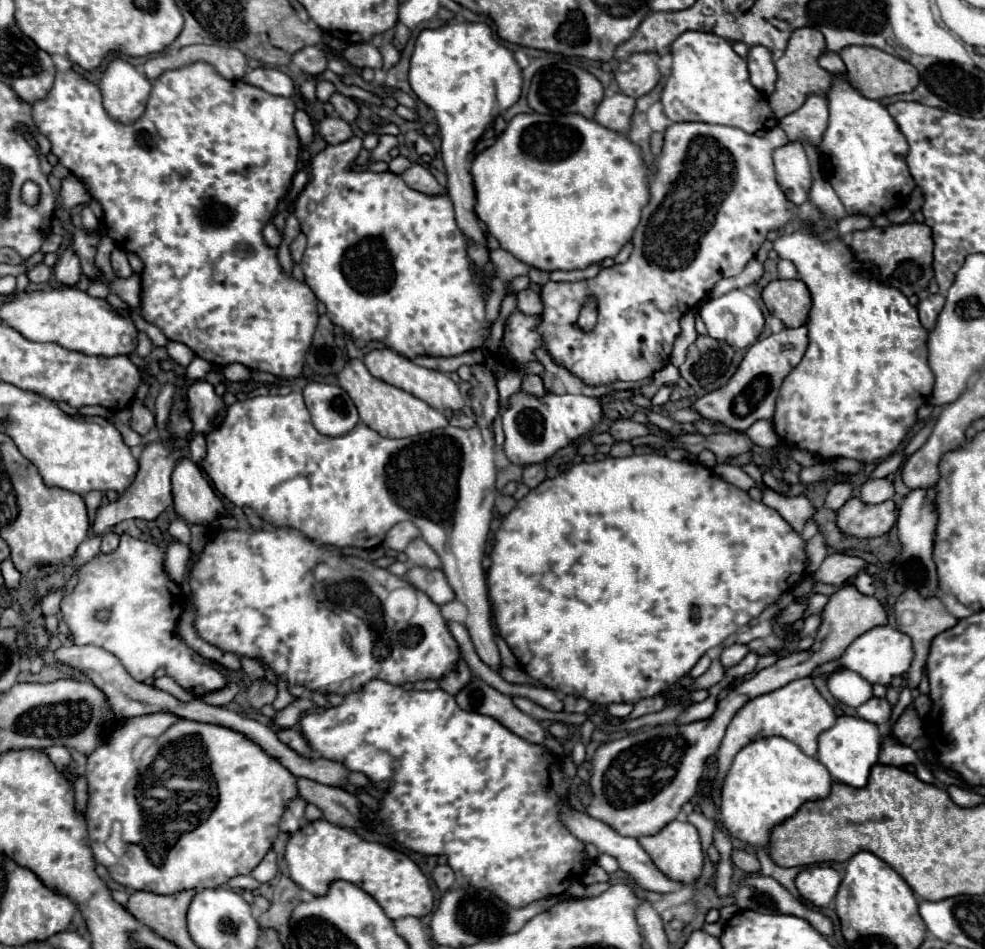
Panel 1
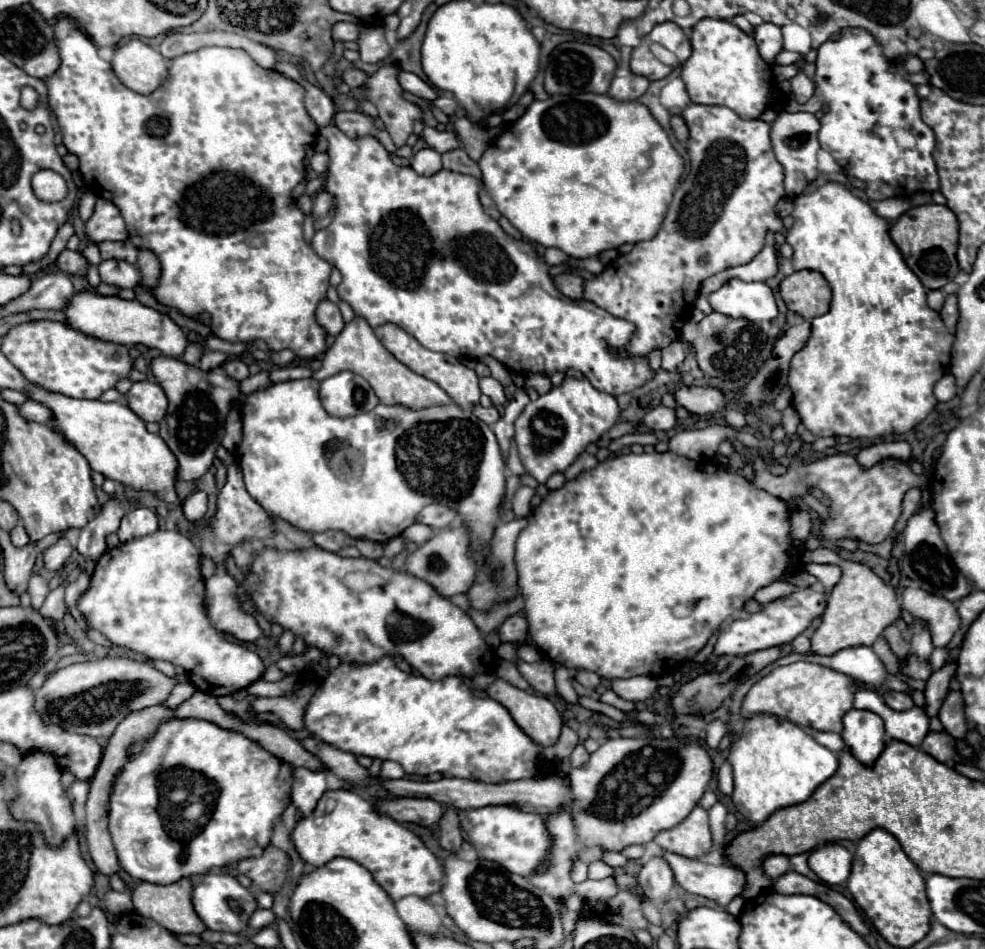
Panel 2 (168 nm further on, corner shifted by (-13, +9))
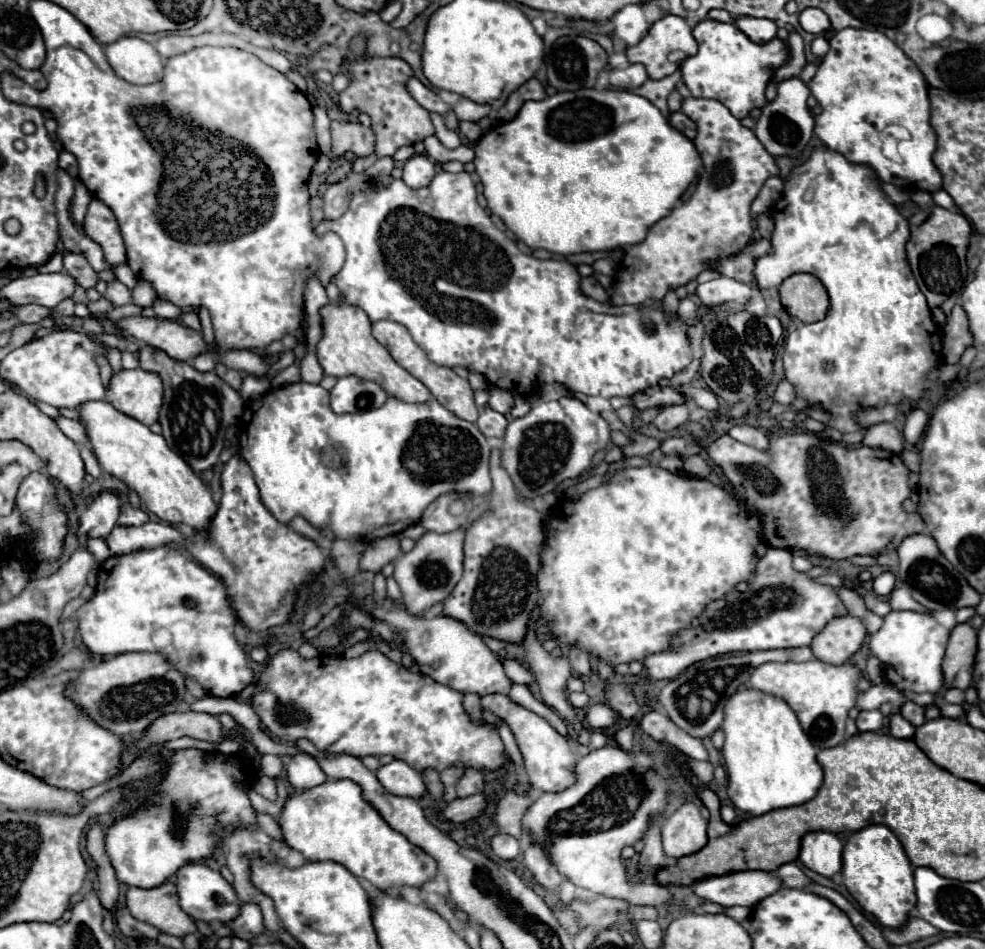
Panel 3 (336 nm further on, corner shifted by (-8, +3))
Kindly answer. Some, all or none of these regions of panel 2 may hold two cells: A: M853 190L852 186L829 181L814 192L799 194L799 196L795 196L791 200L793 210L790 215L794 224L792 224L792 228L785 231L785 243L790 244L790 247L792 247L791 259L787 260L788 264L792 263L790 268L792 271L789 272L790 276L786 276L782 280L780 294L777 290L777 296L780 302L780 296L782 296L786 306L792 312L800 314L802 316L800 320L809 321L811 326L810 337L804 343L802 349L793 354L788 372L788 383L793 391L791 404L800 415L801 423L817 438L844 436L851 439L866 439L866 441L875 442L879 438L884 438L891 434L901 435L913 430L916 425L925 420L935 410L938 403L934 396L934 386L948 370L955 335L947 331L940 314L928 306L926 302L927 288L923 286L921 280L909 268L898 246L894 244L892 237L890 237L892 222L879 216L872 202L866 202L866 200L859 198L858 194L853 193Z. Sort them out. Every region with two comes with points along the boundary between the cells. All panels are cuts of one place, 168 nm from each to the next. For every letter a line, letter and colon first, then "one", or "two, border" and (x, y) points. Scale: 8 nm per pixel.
A: two, border (792, 271), (814, 269), (821, 274), (830, 288), (831, 297), (827, 311), (809, 321)

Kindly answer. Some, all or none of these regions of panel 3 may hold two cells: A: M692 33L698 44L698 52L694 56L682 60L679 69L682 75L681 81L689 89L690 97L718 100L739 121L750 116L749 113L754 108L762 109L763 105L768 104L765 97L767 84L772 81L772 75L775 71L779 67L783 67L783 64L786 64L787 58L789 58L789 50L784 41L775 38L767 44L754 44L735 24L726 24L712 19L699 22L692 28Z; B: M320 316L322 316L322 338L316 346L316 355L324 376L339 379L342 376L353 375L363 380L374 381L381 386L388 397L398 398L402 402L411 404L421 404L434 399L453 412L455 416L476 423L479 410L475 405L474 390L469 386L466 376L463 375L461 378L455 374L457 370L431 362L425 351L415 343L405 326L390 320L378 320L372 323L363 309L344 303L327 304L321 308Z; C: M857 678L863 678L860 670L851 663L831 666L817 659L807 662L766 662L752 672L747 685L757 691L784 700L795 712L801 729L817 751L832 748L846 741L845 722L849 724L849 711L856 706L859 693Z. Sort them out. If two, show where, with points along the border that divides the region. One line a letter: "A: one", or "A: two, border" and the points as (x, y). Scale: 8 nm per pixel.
A: one
B: two, border (372, 323), (371, 334), (402, 367), (425, 386), (432, 398)
C: one

